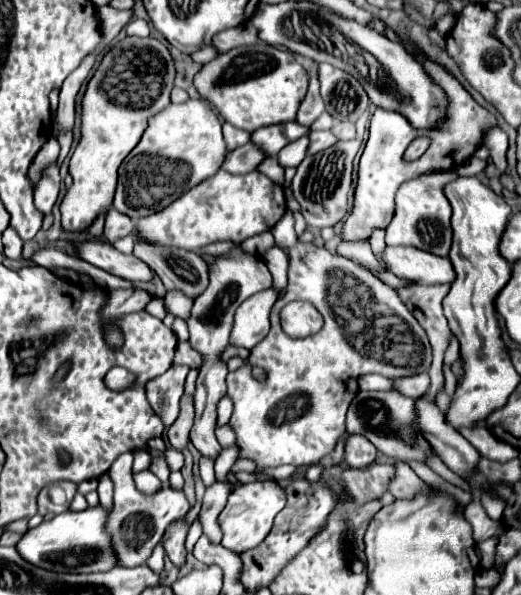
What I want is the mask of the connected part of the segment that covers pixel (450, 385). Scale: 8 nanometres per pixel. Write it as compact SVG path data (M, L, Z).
M443 365L443 373L445 378L445 390L451 398L456 390L458 382L456 377L452 373L450 365Z

